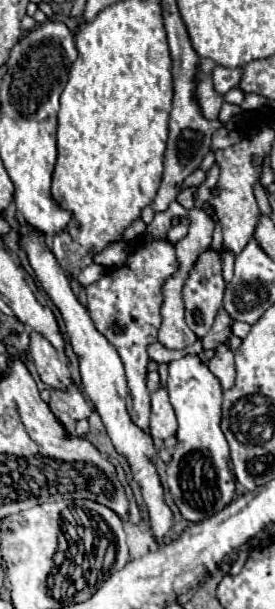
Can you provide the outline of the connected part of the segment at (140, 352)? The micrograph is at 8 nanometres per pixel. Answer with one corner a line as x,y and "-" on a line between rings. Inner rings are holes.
144,239
128,255
126,263
118,269
108,269
96,283
86,287
88,313
96,329
114,345
118,351
132,395
132,421
148,431
150,419
150,391
148,391
148,345
156,343
158,329
162,325
162,287
178,271
178,257
174,245
164,239

